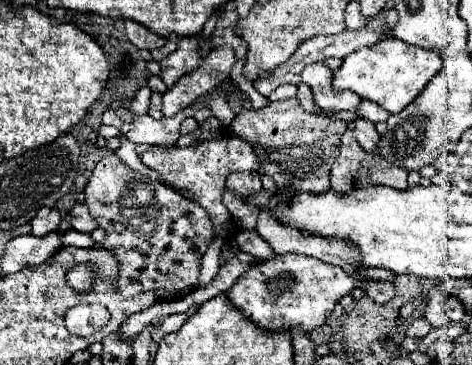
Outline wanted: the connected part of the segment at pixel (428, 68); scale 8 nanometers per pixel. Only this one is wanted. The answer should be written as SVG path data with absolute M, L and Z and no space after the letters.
M384 38L374 46L360 48L358 52L348 54L342 60L342 66L334 74L336 90L352 90L360 98L372 100L386 108L390 114L398 114L404 110L418 94L426 88L426 82L442 68L442 58L434 50L422 50L418 46L410 46L404 40Z

